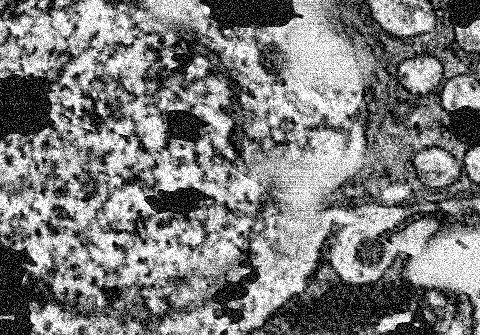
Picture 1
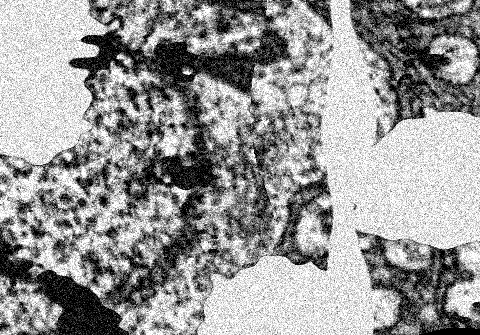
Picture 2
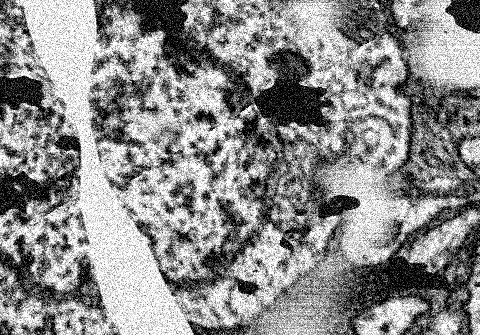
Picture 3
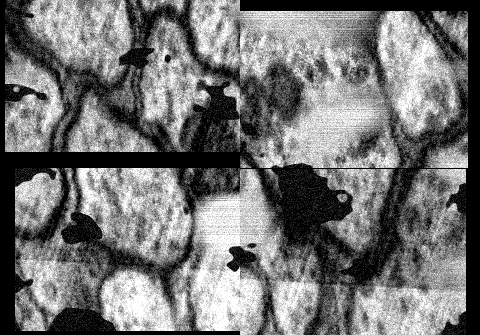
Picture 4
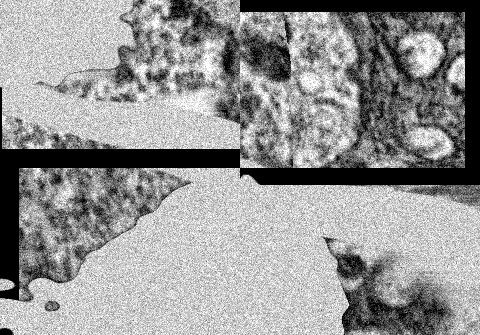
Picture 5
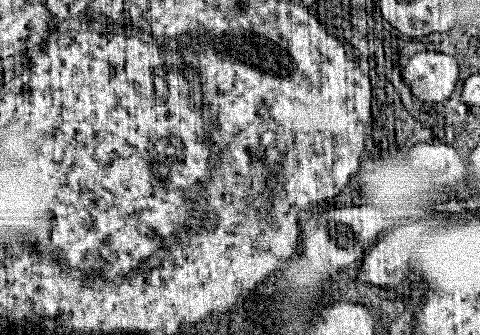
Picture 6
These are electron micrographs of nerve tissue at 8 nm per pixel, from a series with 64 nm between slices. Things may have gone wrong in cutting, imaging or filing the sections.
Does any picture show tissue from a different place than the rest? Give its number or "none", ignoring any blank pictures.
4

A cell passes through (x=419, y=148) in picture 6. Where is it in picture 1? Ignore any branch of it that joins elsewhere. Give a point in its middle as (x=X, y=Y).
(x=435, y=168)

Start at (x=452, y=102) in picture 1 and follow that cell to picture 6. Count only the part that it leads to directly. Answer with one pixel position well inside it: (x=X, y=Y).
(x=479, y=89)

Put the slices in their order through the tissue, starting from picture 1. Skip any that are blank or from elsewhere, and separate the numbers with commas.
1, 3, 5, 2, 6

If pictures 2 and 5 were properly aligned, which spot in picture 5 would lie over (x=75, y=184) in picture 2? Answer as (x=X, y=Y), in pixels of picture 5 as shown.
(x=108, y=198)

